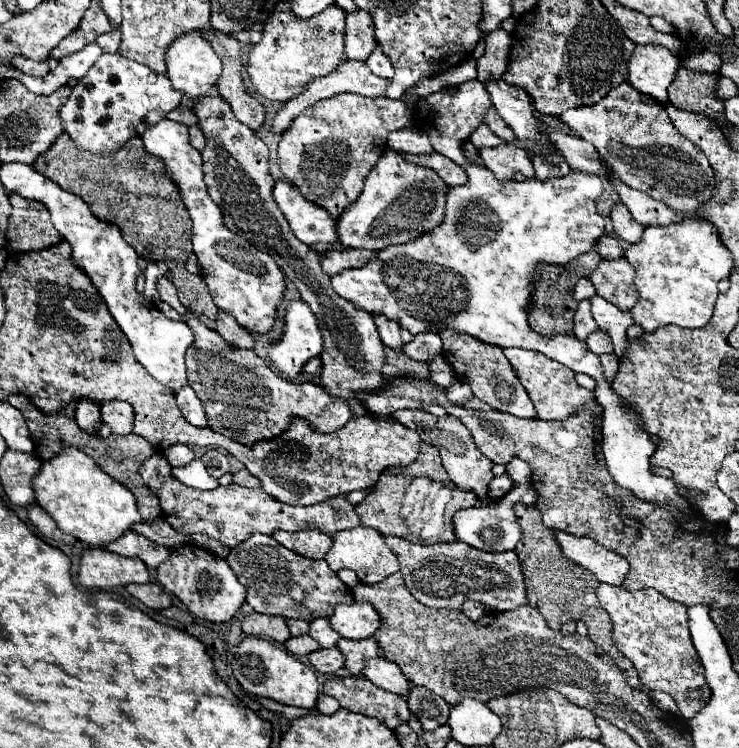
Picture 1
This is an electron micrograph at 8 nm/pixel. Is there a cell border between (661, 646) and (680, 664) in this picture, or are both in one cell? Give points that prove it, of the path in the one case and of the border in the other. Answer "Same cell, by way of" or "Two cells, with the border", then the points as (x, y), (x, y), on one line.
Same cell, by way of (673, 654)

